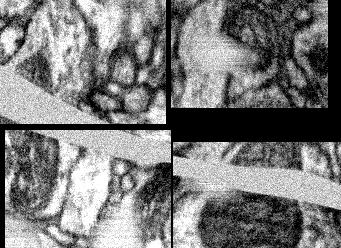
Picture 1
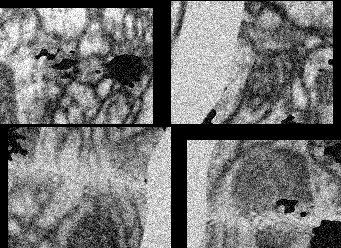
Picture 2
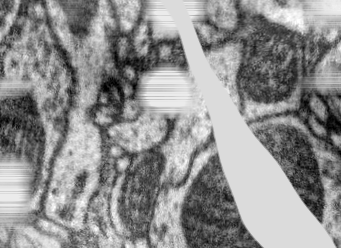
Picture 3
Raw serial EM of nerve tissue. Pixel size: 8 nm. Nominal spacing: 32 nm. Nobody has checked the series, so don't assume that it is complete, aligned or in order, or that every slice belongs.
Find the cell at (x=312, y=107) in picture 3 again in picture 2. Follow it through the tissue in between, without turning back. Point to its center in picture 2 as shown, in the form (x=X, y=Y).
(x=299, y=99)

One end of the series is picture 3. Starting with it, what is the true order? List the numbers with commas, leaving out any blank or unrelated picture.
3, 1, 2

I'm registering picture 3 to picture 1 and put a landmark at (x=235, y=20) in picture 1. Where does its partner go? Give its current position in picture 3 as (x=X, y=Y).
(x=258, y=60)

